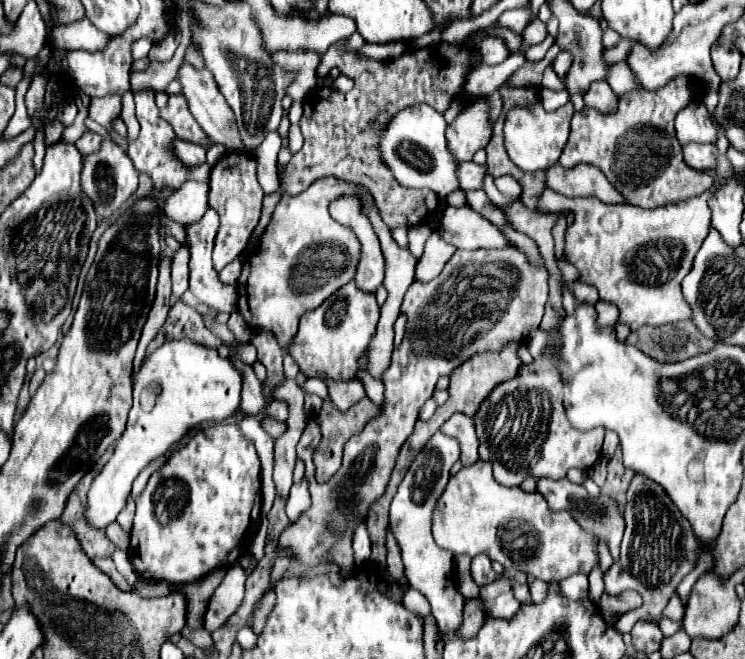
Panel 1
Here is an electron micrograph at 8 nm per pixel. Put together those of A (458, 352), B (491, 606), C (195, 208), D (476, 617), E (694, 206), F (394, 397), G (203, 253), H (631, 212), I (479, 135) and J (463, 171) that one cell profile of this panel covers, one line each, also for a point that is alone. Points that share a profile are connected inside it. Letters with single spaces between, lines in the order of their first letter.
A F
B
C
D
E H
G
I
J

